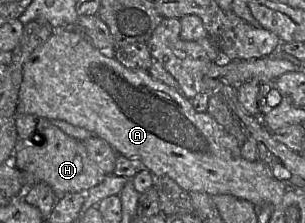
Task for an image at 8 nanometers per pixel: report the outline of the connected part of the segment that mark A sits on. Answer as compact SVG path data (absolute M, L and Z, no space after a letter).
M76 23L75 27L56 29L54 33L42 45L37 47L23 66L23 77L19 89L19 98L16 107L17 114L32 114L48 120L63 120L73 126L90 131L95 137L107 141L120 155L130 159L140 160L155 177L169 177L174 180L186 192L204 192L208 195L229 194L237 198L248 200L254 205L277 206L289 188L284 181L276 179L270 167L262 160L248 161L241 154L241 145L237 139L229 134L208 112L196 112L191 100L181 92L169 87L161 81L155 80L146 70L129 69L122 65L112 53L102 52L86 38L81 27Z

